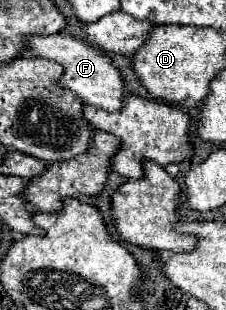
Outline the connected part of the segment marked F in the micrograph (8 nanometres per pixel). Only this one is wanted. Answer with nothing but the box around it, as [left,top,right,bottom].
[25,34,123,112]

